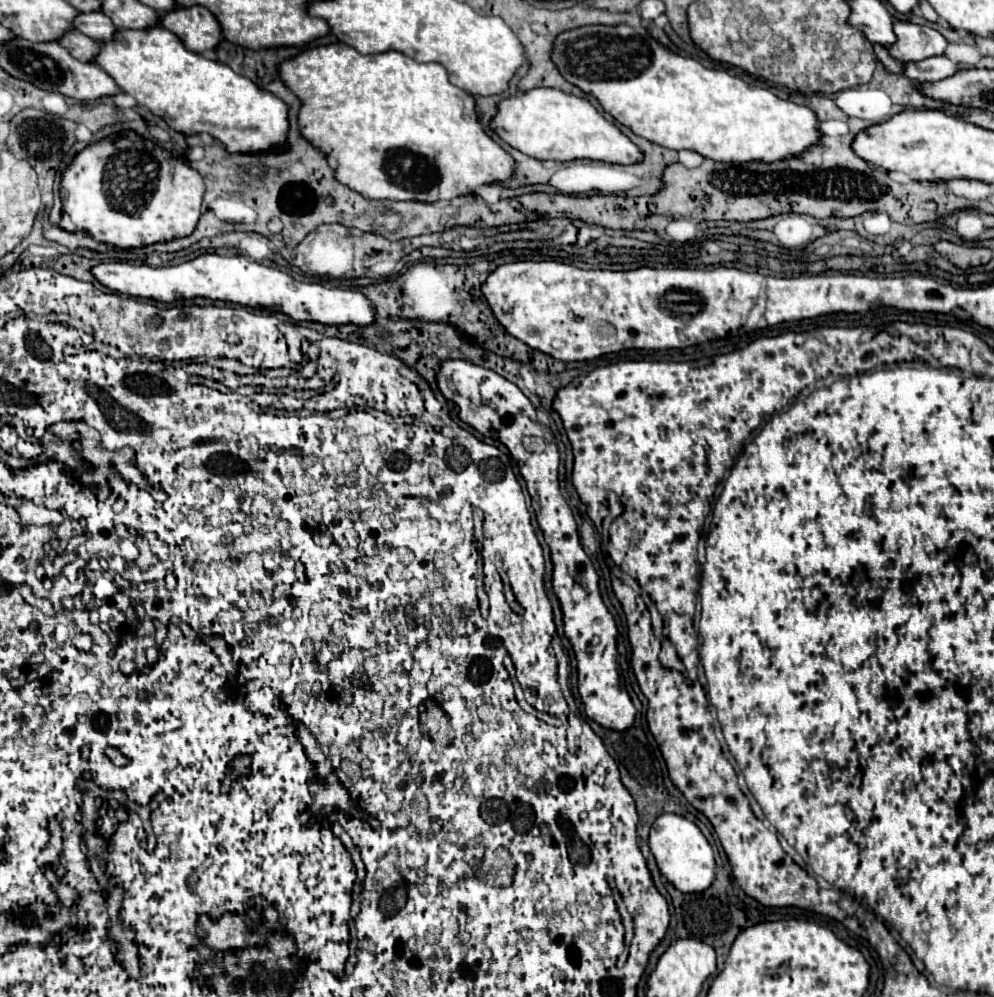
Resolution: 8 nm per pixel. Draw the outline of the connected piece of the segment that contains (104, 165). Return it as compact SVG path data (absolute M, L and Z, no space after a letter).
M133 130L121 132L117 138L105 138L89 144L77 152L73 162L61 174L61 202L79 232L89 234L93 240L111 244L115 248L143 248L157 242L169 242L189 236L201 216L205 184L197 170L185 162L177 162L173 154L153 140L147 140Z

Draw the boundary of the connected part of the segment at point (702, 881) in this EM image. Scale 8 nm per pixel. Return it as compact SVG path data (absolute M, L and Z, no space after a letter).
M661 814L649 832L649 848L659 866L659 872L671 882L679 892L703 892L711 886L715 878L713 850L701 830L687 818L677 814Z

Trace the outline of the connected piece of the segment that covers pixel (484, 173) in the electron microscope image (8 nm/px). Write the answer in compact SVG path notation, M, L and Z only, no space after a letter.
M327 44L327 46L307 48L301 54L283 60L279 64L279 76L281 76L281 82L301 100L297 122L299 122L299 132L303 134L303 138L307 142L311 142L317 150L327 154L327 158L333 158L337 162L335 180L339 184L349 186L351 190L359 192L361 196L365 196L369 200L385 200L385 198L389 198L389 200L419 200L419 202L451 200L451 198L457 198L457 196L471 194L477 186L491 184L491 182L497 182L497 180L507 180L513 174L513 168L515 168L513 158L483 132L483 128L477 120L473 96L467 94L465 90L453 86L447 80L447 70L441 64L433 64L433 62L431 64L421 64L421 62L415 62L413 58L401 54L401 52L395 52L395 50L363 56L357 50L353 50L351 46Z

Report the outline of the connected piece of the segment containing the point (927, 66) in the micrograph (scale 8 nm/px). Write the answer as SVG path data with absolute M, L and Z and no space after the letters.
M935 56L925 58L921 62L907 62L905 64L905 76L915 82L937 82L945 80L953 74L957 74L957 64L949 60L947 56Z

